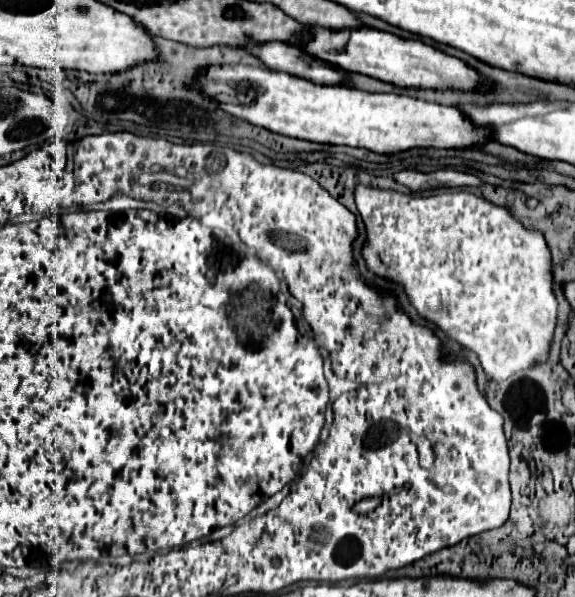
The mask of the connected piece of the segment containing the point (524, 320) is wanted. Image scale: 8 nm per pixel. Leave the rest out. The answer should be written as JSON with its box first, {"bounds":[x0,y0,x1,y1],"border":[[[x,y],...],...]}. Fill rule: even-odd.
{"bounds":[355,184,559,383],"border":[[[357,184],[355,186],[355,204],[357,204],[363,224],[367,228],[367,240],[361,248],[367,270],[377,274],[379,278],[401,284],[407,292],[409,302],[415,306],[417,314],[421,318],[437,324],[437,328],[441,328],[447,338],[455,340],[463,348],[473,350],[477,354],[485,374],[493,382],[500,383],[519,370],[529,370],[535,364],[543,364],[549,360],[549,346],[553,342],[553,334],[555,334],[555,326],[557,326],[557,306],[559,304],[557,304],[557,298],[553,292],[551,250],[547,248],[547,240],[545,240],[543,232],[539,232],[535,228],[527,228],[523,222],[519,222],[519,218],[515,218],[515,214],[507,206],[503,208],[499,204],[491,204],[491,200],[469,194],[467,190],[457,190],[451,194],[435,194],[435,196],[411,196],[411,194],[401,194],[395,190],[379,190],[379,188],[371,188],[365,184]]]}

